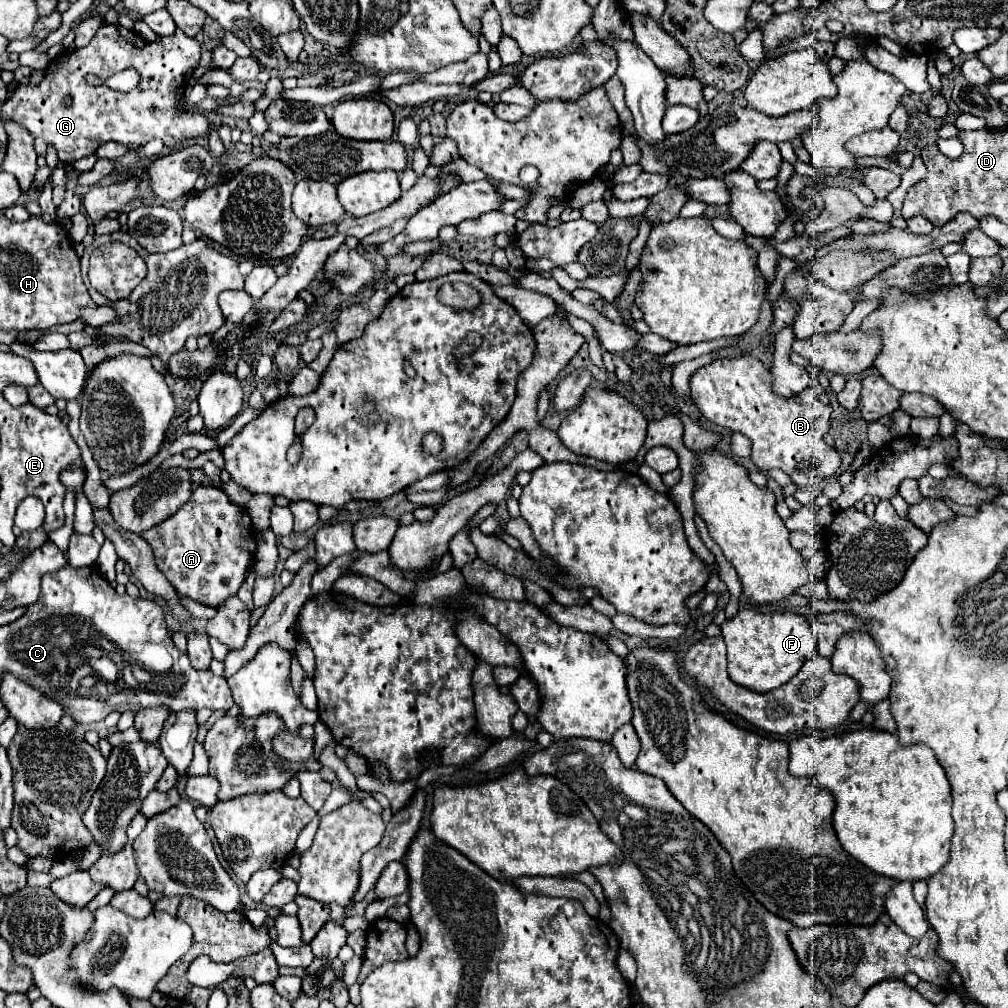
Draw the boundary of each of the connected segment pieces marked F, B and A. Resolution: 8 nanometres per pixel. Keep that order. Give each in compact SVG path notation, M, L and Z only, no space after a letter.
M738 610L734 618L728 618L722 624L722 638L728 648L728 674L740 686L746 686L756 692L768 692L782 684L786 684L792 676L798 674L800 666L818 654L816 650L816 636L804 616L790 614L790 612L756 612L756 610Z
M742 356L742 358L722 358L714 360L712 364L698 368L690 376L690 390L694 404L702 412L706 420L712 424L718 424L722 428L728 428L732 432L742 432L750 442L752 442L752 462L758 466L760 472L768 472L770 468L780 468L784 470L790 480L796 486L814 486L821 489L821 493L826 484L836 481L842 472L842 454L828 446L822 438L830 428L830 414L832 406L822 404L818 394L812 390L812 386L804 388L800 394L794 394L790 398L782 398L772 390L772 372L766 364L762 364L756 356Z
M198 486L176 514L142 534L142 538L156 548L156 566L160 566L168 582L180 594L204 606L218 606L224 598L238 592L256 552L256 532L246 508L232 504L214 486Z

